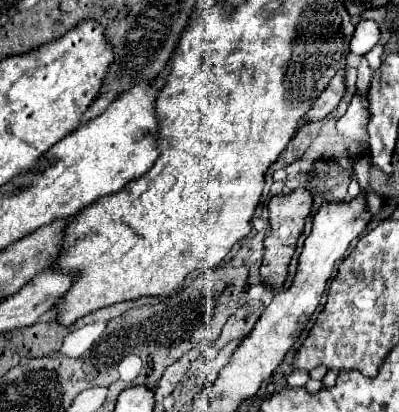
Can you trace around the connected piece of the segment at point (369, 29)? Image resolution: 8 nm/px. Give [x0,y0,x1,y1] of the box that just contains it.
[350,18,380,56]

